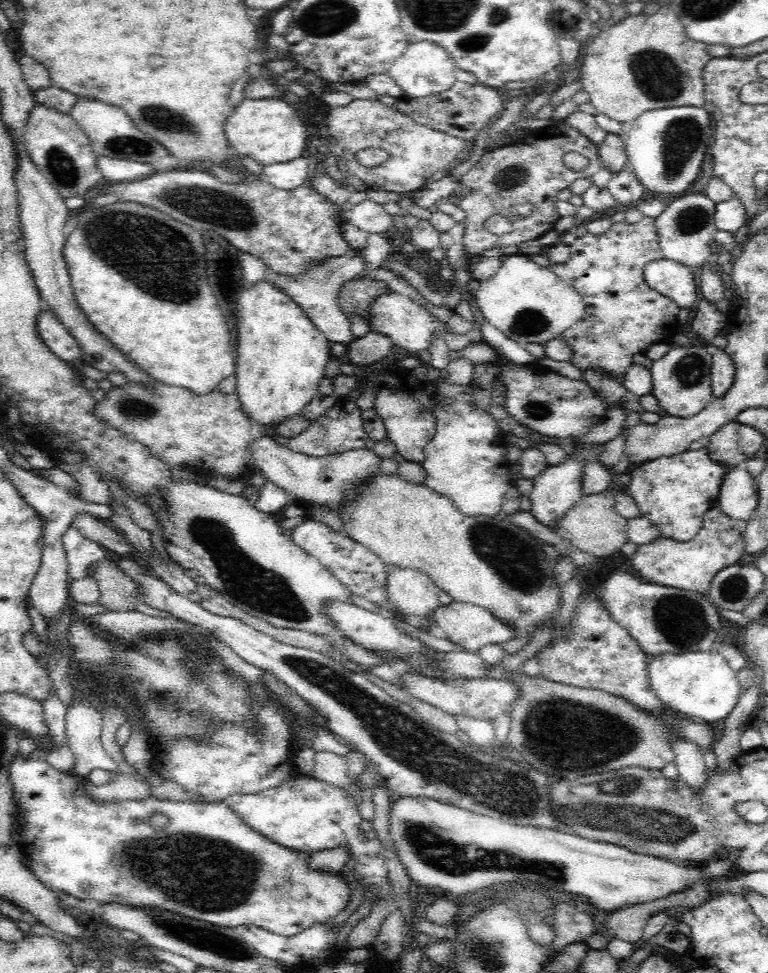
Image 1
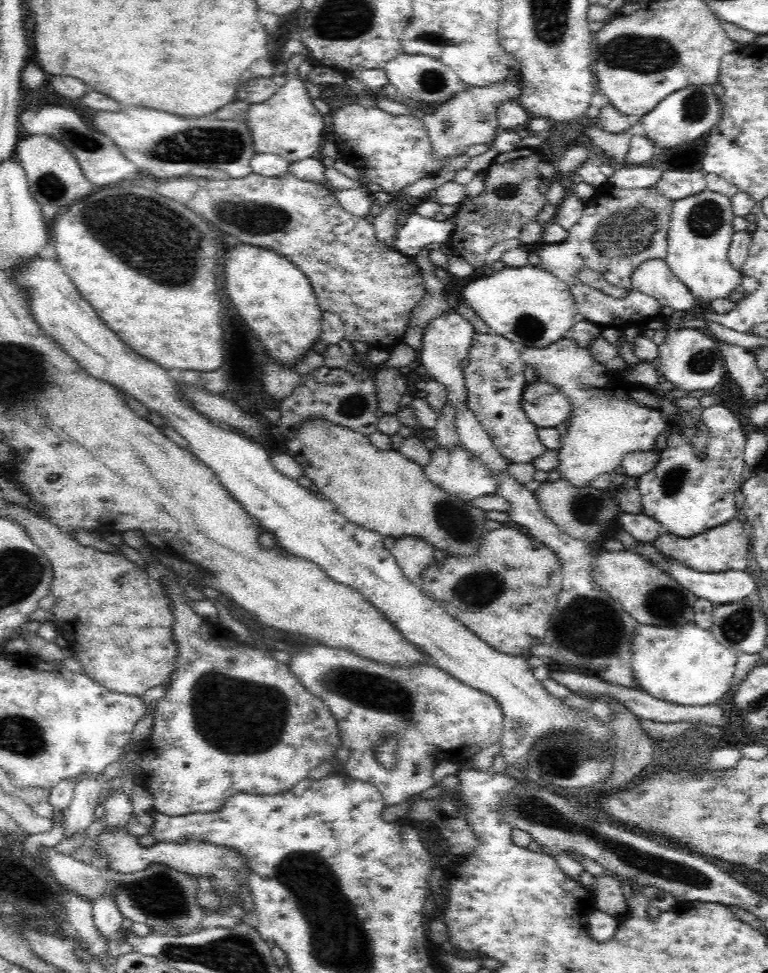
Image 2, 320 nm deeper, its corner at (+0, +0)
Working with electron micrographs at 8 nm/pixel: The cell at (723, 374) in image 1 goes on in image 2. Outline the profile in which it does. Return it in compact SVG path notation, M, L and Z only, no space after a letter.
M722 402L699 410L697 416L707 426L705 438L693 438L690 443L690 438L674 430L656 466L639 476L636 484L643 513L657 520L663 531L682 538L697 536L736 518L733 492L741 486L745 465L746 436L736 414Z

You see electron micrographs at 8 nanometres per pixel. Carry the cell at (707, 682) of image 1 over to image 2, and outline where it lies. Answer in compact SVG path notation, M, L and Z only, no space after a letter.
M695 622L673 627L639 623L632 639L632 671L639 688L658 700L681 705L704 706L720 700L732 686L737 656L738 652L720 644L711 630Z

